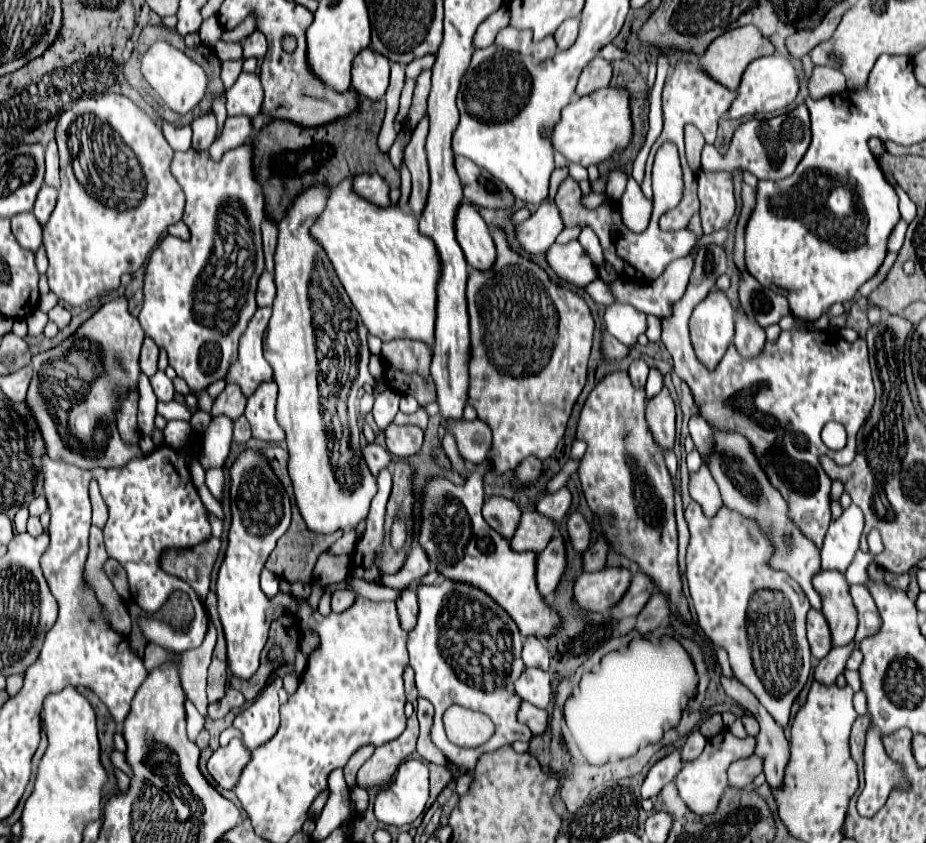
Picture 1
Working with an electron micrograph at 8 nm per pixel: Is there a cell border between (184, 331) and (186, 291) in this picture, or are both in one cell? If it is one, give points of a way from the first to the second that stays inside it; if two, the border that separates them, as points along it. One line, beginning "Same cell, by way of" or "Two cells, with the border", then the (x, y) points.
Same cell, by way of (174, 302)

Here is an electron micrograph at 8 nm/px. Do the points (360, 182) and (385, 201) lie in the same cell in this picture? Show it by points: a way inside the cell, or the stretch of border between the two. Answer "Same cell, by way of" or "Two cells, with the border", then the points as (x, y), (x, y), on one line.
Same cell, by way of (370, 196)

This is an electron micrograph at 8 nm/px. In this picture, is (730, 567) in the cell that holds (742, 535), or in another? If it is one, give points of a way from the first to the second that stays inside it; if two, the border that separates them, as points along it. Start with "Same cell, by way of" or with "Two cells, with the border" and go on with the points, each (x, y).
Same cell, by way of (736, 550)

